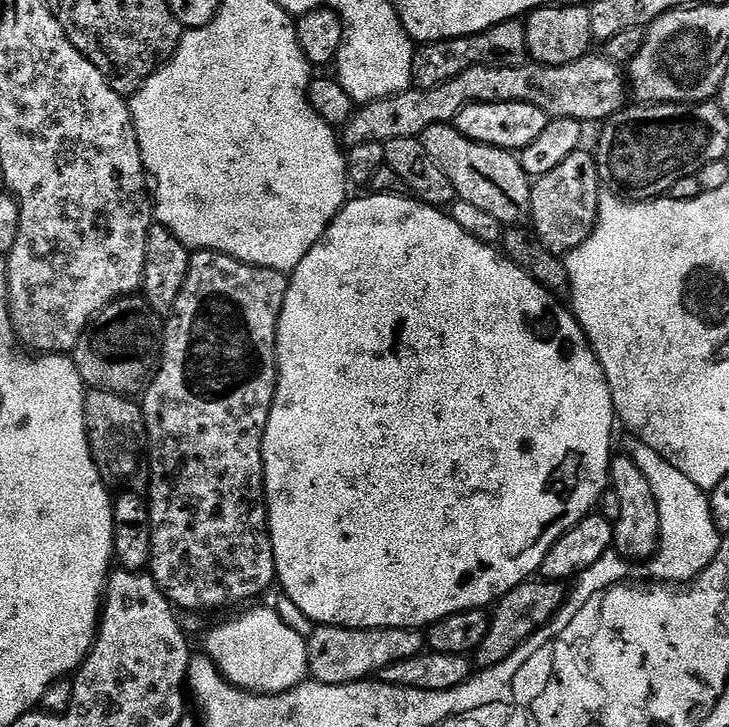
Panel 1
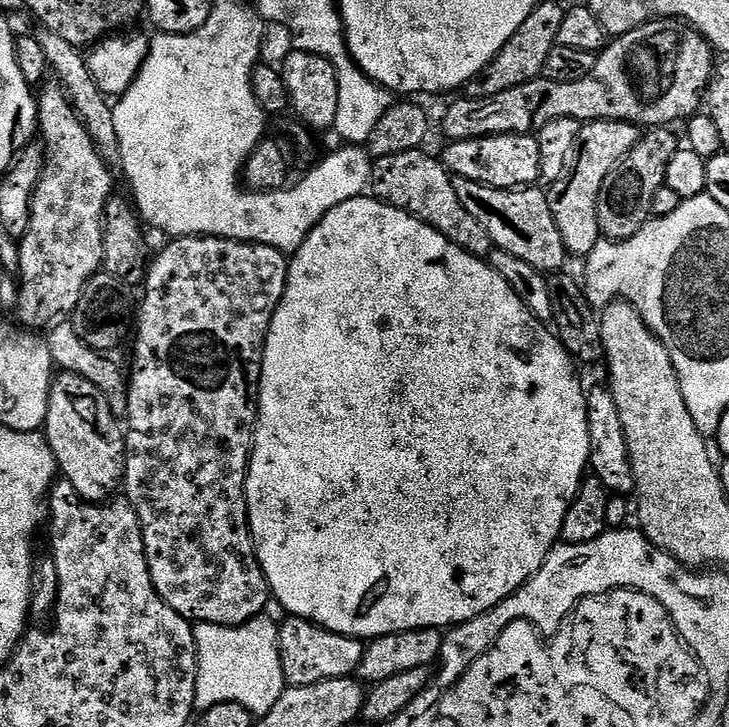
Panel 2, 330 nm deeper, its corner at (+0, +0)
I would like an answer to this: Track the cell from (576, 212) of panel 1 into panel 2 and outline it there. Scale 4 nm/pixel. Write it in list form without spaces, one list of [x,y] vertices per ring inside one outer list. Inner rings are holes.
[[[589,120],[581,127],[566,174],[562,174],[562,178],[547,189],[550,214],[554,214],[558,234],[562,234],[565,253],[572,255],[573,252],[580,258],[587,258],[601,240],[598,194],[602,190],[602,182],[606,182],[606,174],[610,174],[610,170],[626,158],[628,151],[640,141],[641,135],[637,125],[621,120]]]

